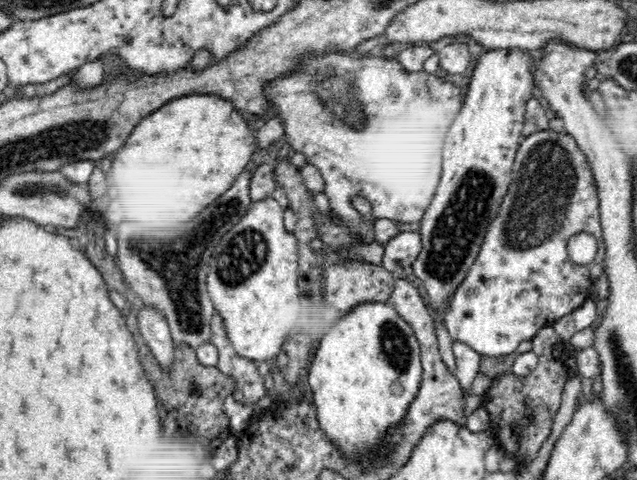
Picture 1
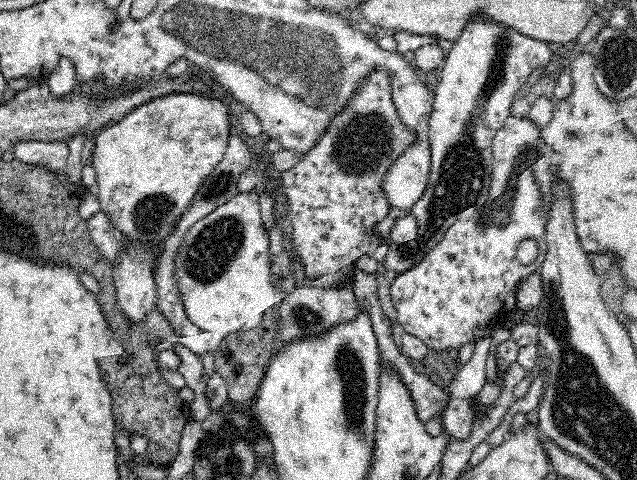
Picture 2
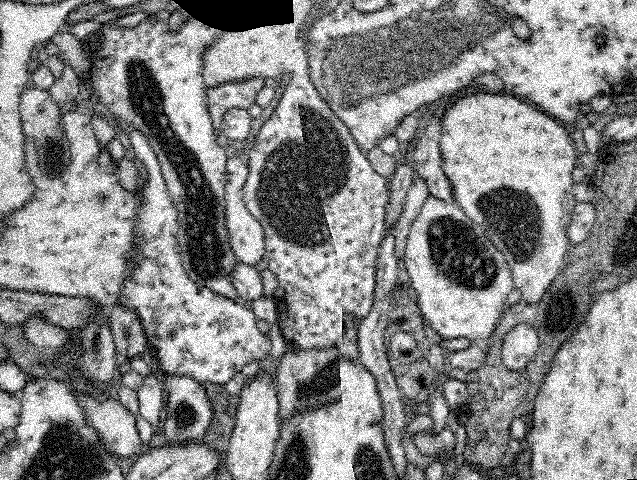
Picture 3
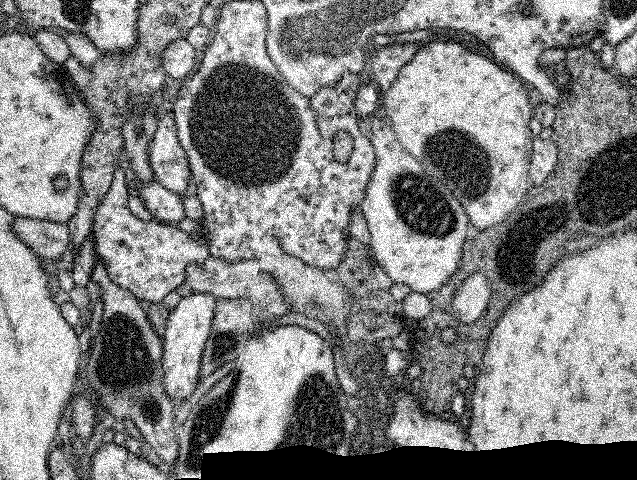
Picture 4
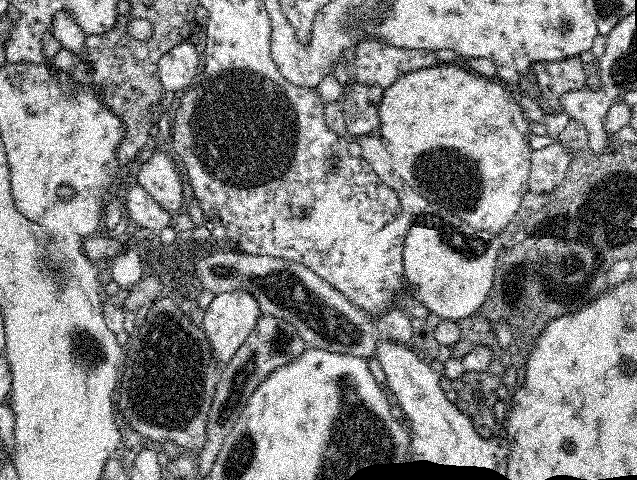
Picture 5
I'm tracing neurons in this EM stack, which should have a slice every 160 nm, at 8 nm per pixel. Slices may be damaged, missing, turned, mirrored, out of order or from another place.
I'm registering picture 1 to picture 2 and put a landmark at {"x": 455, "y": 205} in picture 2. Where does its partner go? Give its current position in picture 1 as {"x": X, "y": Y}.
{"x": 473, "y": 217}

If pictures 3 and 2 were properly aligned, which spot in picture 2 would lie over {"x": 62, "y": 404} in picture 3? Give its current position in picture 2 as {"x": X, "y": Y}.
{"x": 586, "y": 351}

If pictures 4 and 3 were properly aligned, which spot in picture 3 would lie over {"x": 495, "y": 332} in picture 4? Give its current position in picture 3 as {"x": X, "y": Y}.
{"x": 550, "y": 387}

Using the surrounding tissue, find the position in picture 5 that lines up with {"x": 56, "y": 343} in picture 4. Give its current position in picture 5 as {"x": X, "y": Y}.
{"x": 94, "y": 354}

